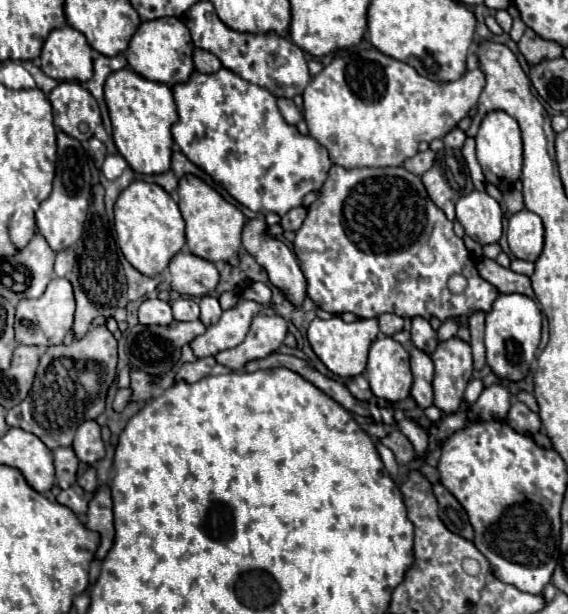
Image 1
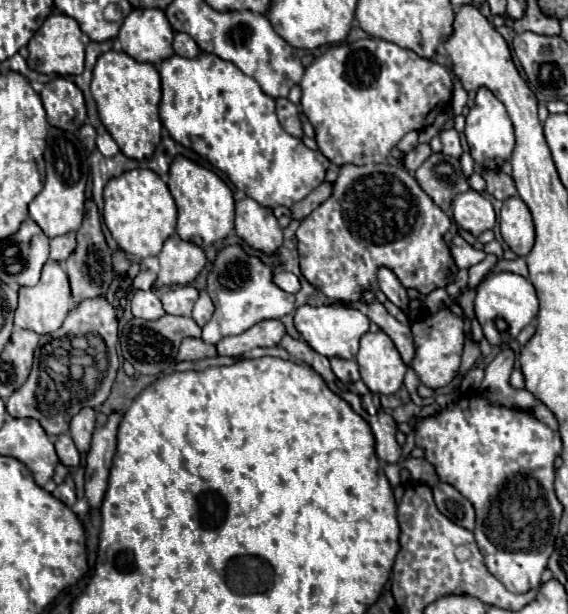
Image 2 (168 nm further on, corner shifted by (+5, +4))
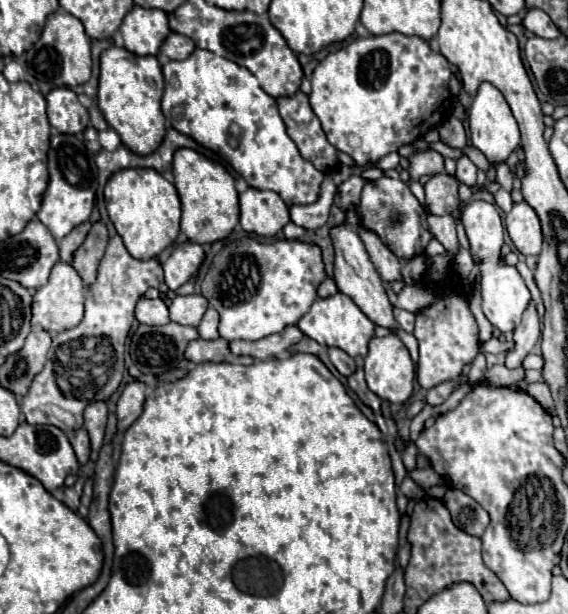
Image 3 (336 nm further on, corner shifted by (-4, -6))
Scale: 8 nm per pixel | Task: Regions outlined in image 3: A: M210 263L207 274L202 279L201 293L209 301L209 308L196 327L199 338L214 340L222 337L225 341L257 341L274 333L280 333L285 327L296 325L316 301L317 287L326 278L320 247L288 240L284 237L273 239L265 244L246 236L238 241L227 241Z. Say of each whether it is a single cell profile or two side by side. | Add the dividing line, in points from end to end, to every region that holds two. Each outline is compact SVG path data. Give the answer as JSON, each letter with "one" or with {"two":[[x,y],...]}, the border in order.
{"A":{"two":[[210,306],[219,317],[217,328],[219,336]]}}

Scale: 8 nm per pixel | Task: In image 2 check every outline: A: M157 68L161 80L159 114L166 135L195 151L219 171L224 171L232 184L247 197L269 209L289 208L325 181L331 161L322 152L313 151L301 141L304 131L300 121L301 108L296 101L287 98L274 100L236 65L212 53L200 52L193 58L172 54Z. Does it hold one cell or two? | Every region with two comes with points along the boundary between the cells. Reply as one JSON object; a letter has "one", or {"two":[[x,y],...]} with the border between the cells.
{"A":{"two":[[275,100],[274,110],[278,122],[287,132],[300,140]]}}

